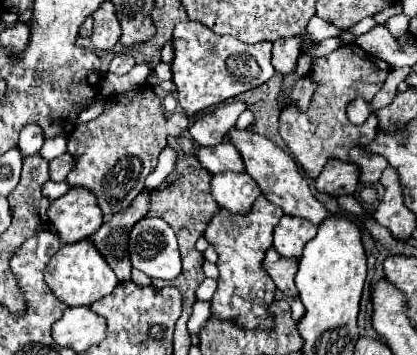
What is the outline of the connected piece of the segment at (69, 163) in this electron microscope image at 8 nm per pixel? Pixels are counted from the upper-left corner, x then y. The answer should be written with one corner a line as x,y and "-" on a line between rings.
69,152
59,156
59,158
55,158
55,160
51,160
49,162
51,180
53,182
63,182
67,178
67,174
73,170
73,166
75,166
75,160
73,160
73,156

